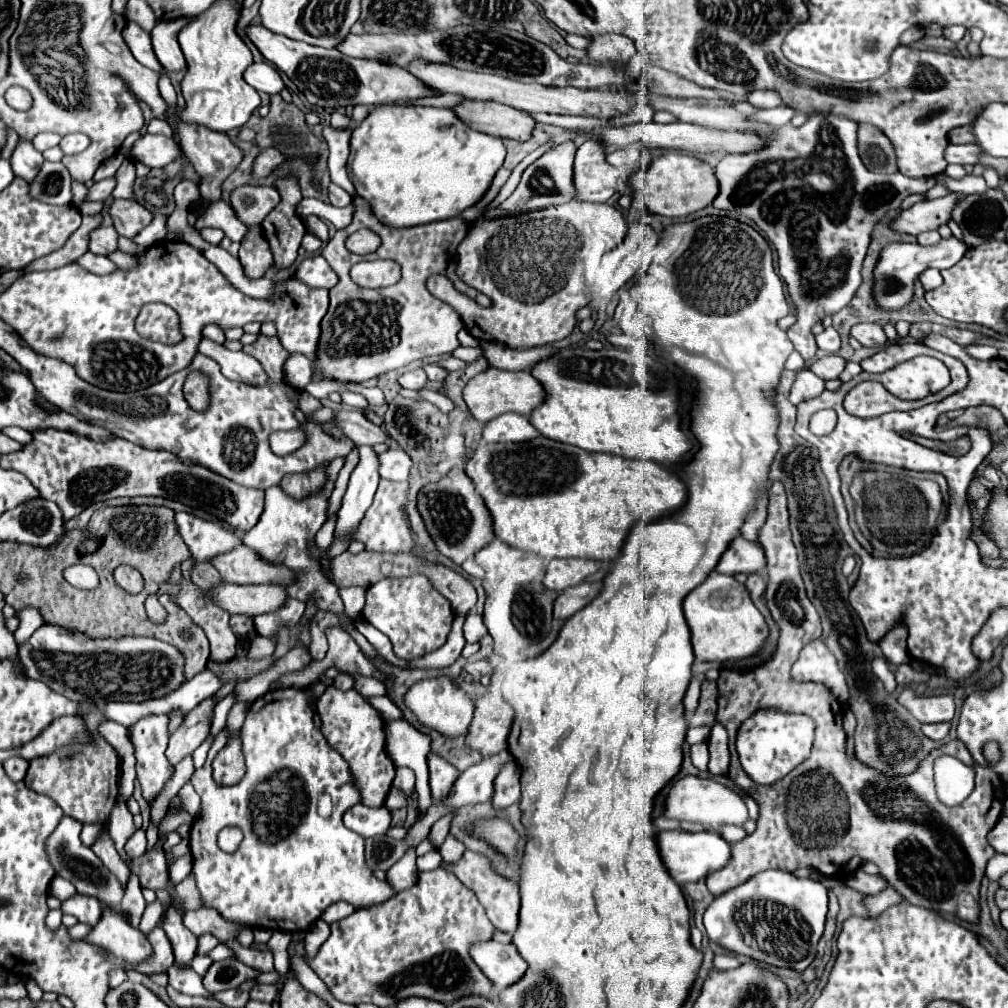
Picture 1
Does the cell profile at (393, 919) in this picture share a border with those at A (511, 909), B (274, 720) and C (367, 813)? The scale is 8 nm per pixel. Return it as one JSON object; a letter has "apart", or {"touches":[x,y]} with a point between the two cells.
{"A":{"touches":[473,892]},"B":{"touches":[375,903]},"C":"apart"}

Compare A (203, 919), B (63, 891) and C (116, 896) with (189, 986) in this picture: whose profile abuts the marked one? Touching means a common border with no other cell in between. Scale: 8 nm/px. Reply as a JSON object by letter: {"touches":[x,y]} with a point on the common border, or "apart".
{"A":"apart","B":"apart","C":"apart"}

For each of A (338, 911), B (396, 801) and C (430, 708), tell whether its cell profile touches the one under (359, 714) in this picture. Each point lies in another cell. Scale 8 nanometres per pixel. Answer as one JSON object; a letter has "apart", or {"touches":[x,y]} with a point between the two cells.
{"A":"apart","B":{"touches":[387,795]},"C":"apart"}

